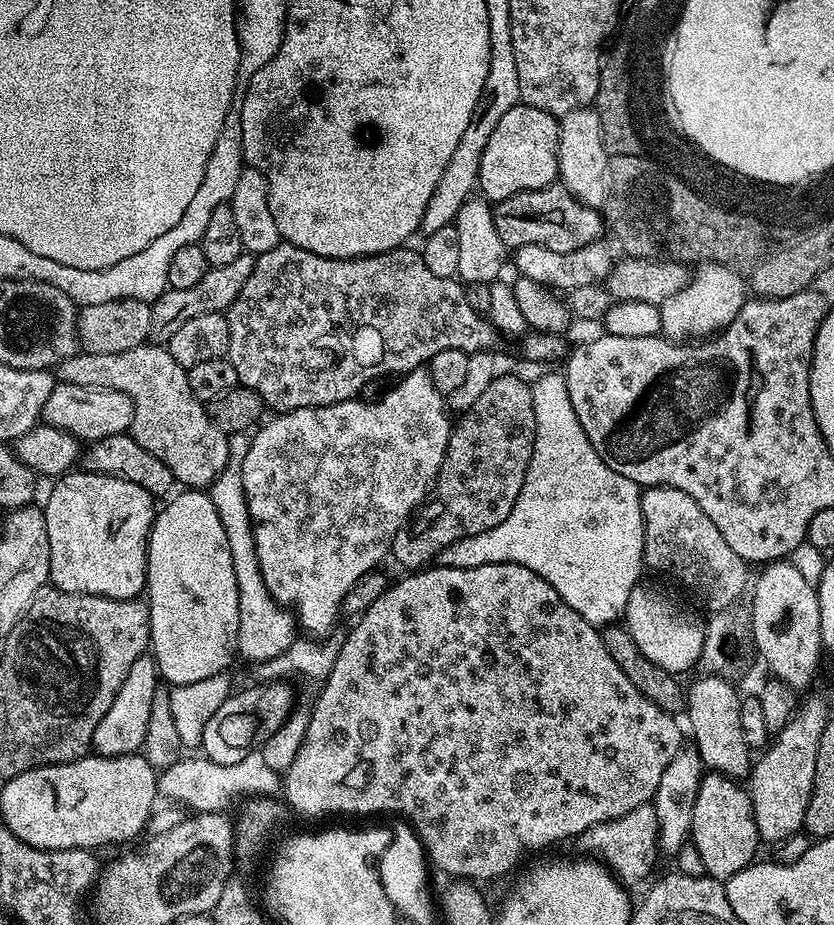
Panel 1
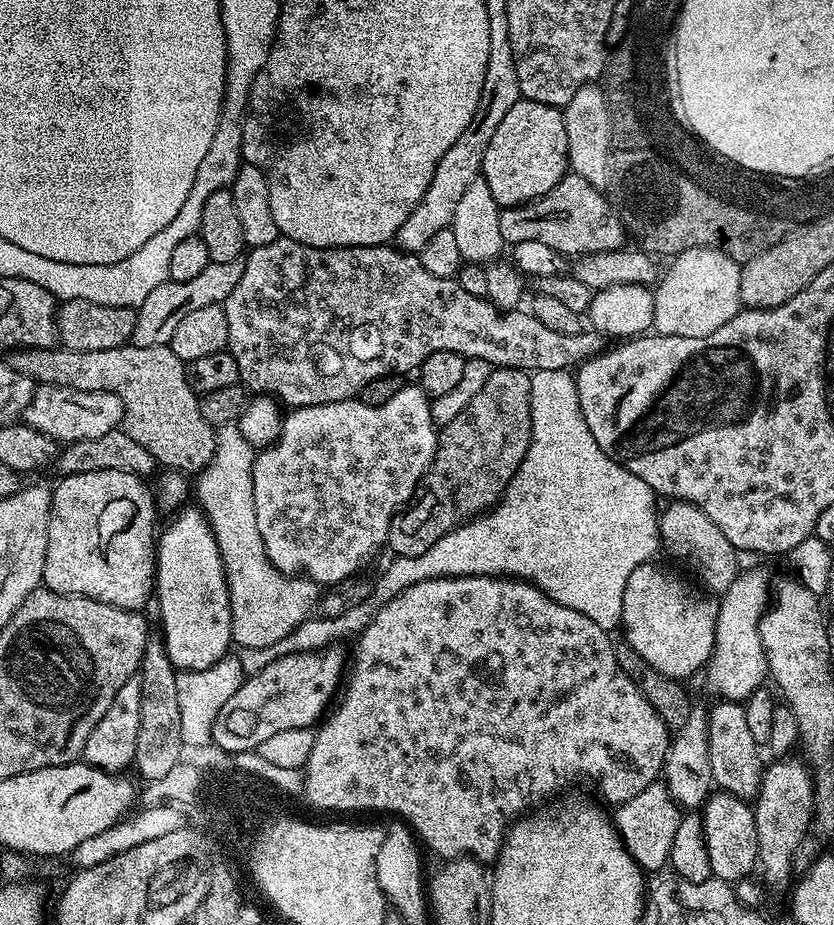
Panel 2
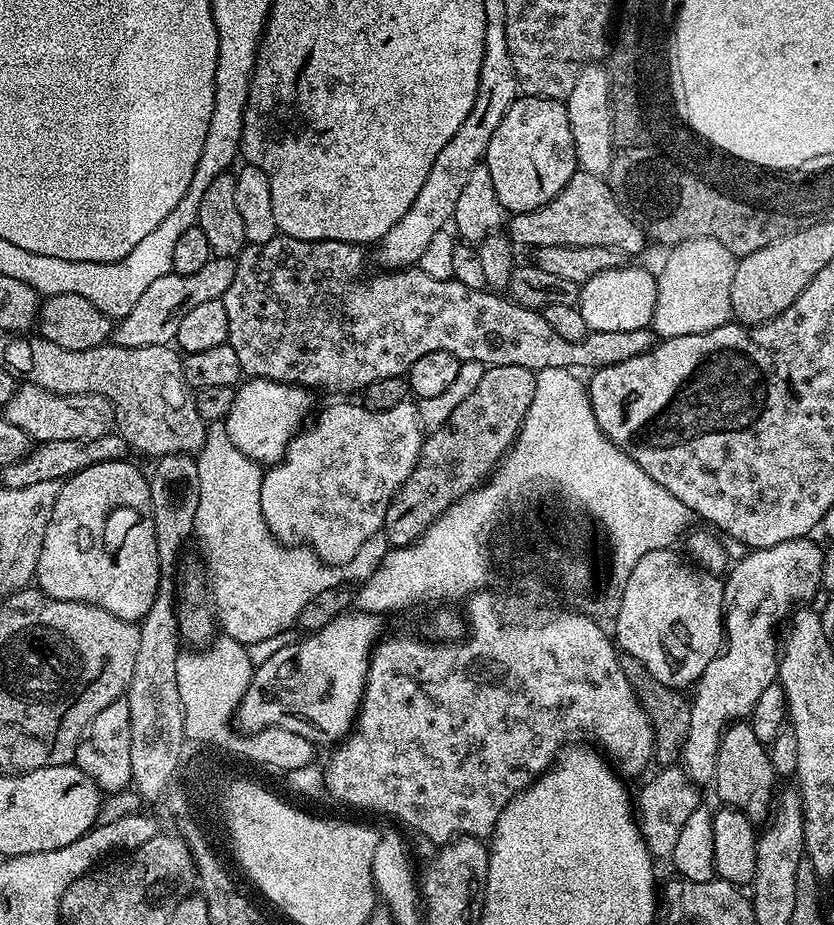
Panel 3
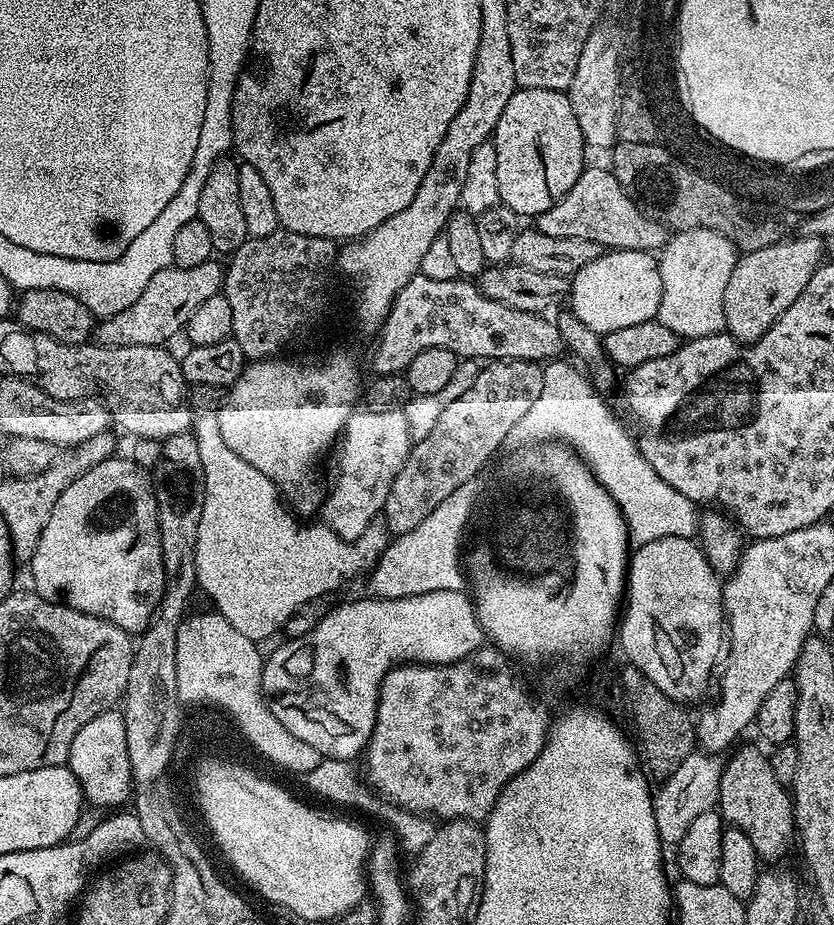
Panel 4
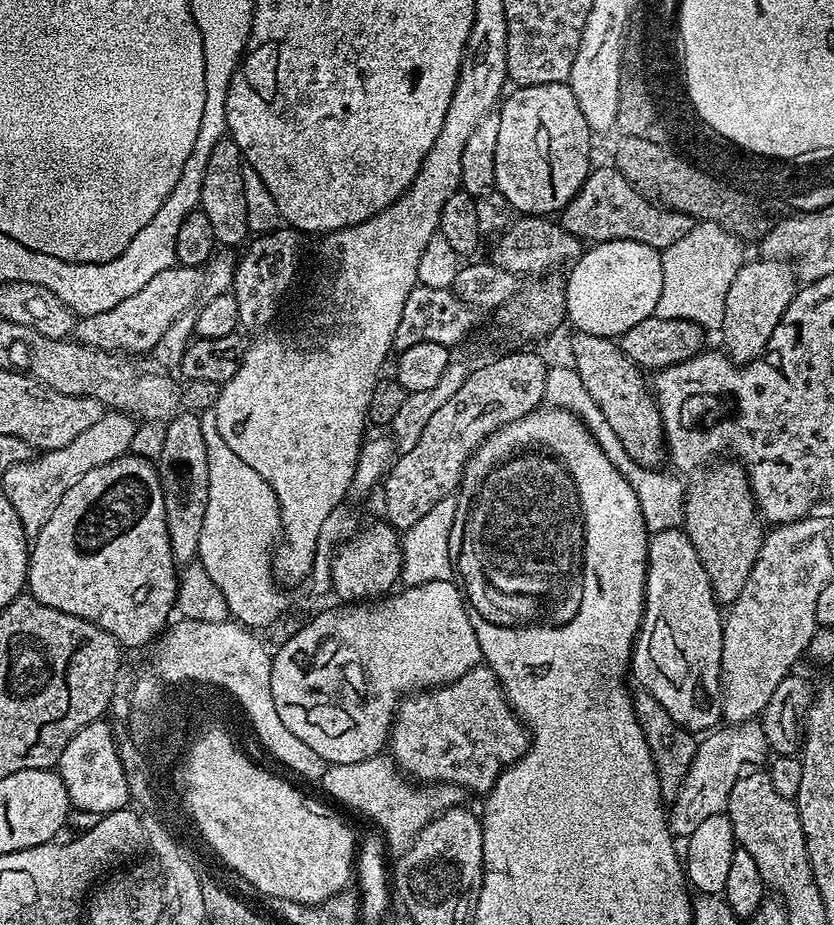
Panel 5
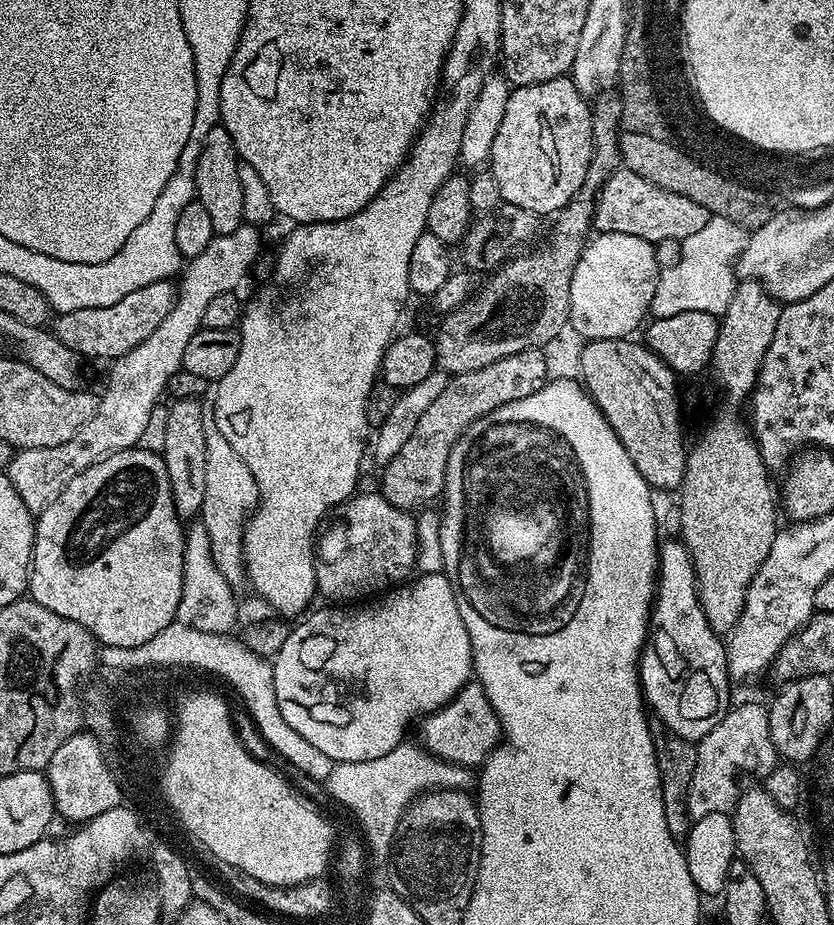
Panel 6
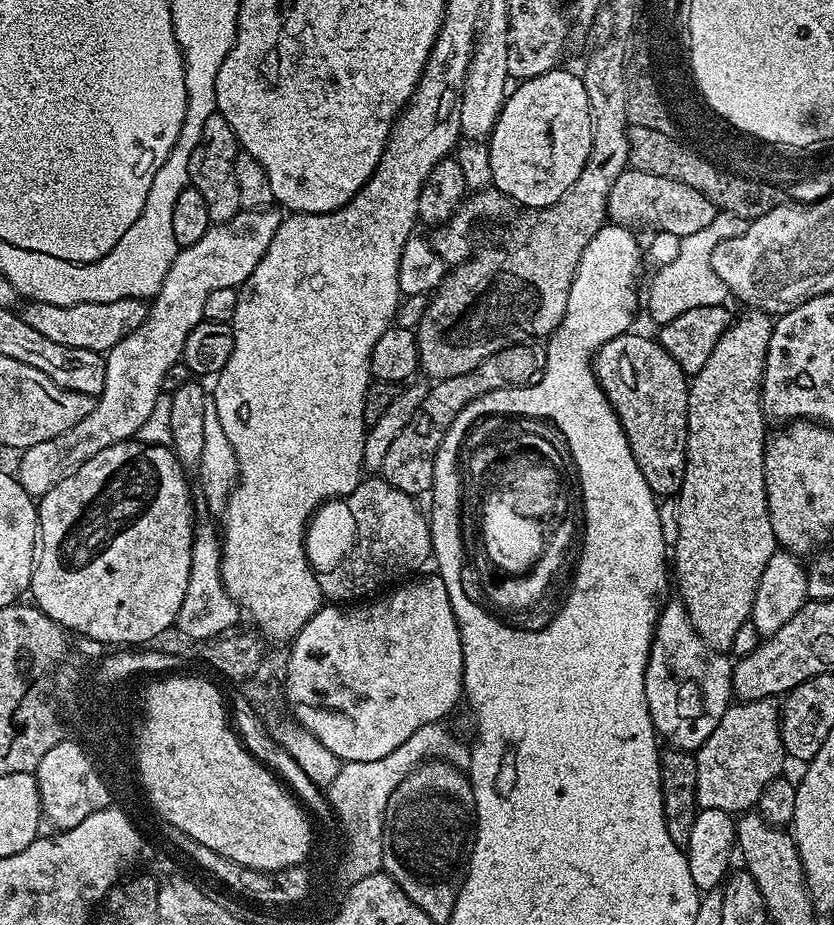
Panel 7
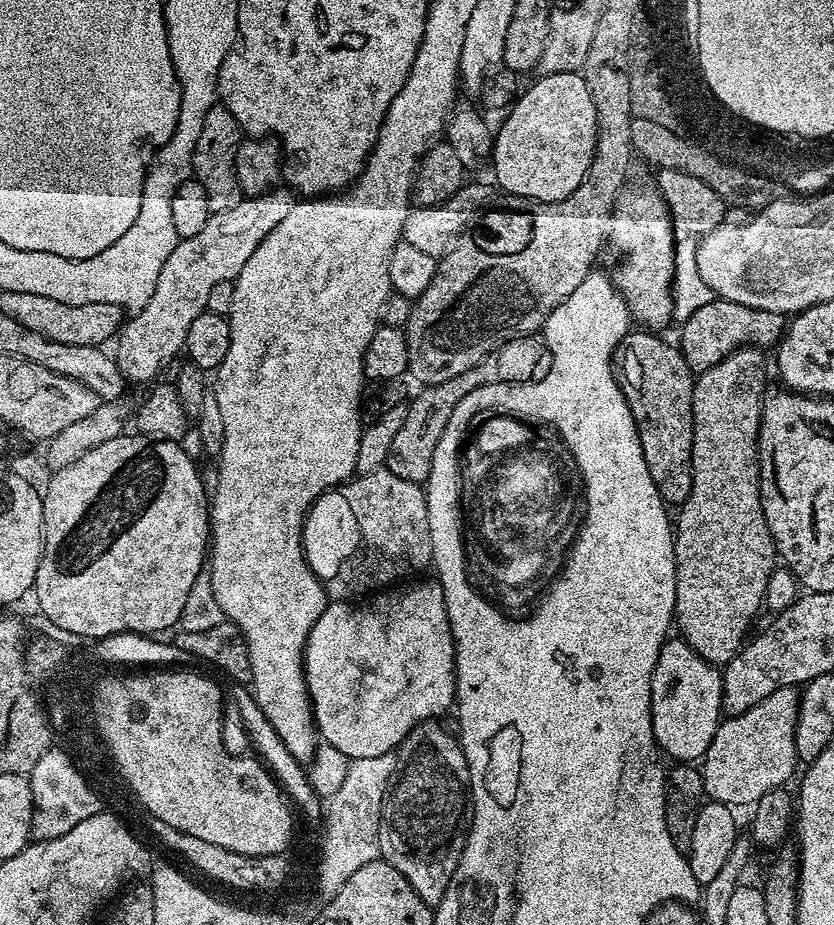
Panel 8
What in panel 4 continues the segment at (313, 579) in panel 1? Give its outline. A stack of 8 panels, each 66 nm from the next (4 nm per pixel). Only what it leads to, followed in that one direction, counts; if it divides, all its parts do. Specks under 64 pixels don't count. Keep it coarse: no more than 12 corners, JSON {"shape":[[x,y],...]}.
{"shape":[[353,411],[323,523],[342,539],[383,513],[413,443],[403,411]]}

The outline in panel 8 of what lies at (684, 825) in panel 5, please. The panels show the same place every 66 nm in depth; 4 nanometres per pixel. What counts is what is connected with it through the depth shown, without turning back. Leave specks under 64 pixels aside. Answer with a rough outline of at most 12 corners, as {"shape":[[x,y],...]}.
{"shape":[[800,692],[721,719],[704,794],[754,806],[796,772]]}

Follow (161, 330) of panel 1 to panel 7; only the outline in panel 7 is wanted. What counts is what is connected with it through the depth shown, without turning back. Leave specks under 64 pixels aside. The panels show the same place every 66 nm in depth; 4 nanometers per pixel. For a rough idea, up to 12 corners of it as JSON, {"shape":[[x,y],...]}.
{"shape":[[143,300],[25,303],[26,326],[107,354],[148,316]]}

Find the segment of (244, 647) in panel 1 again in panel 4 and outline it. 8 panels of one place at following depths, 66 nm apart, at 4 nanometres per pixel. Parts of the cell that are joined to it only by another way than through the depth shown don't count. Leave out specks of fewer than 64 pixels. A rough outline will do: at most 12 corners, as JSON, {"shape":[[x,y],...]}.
{"shape":[[195,413],[204,479],[196,582],[263,642],[390,533],[300,532],[277,485]]}

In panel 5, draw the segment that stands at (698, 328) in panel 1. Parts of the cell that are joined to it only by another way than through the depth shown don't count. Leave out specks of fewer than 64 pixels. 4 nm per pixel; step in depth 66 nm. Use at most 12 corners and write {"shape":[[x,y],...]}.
{"shape":[[716,223],[663,251],[654,314],[717,331],[744,264]]}

